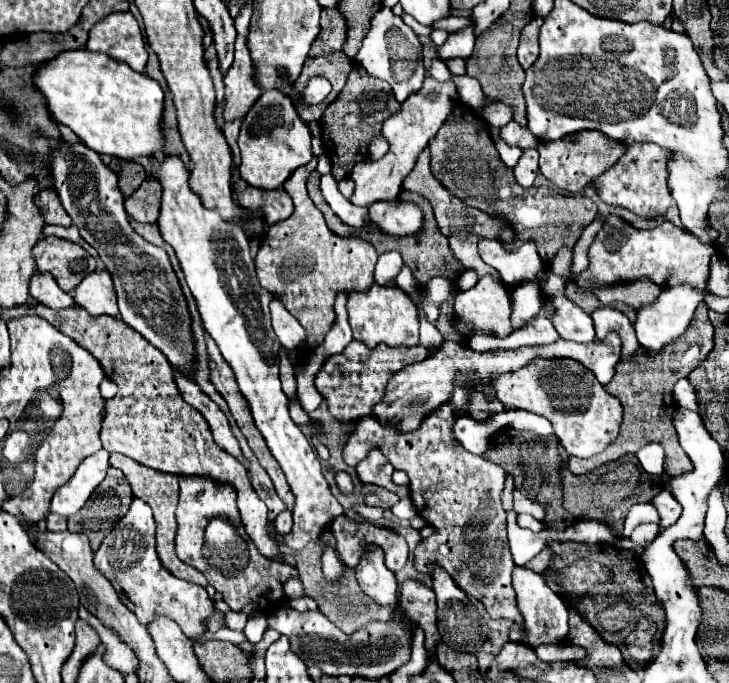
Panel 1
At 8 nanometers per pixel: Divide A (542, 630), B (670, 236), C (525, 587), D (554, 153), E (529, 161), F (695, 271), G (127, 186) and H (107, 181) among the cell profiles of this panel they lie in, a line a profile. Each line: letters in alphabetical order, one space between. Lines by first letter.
A C
B F
D
E
G
H

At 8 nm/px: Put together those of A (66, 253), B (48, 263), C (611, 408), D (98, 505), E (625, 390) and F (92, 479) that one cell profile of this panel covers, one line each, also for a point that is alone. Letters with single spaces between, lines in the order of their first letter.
A B
C
D
E
F

